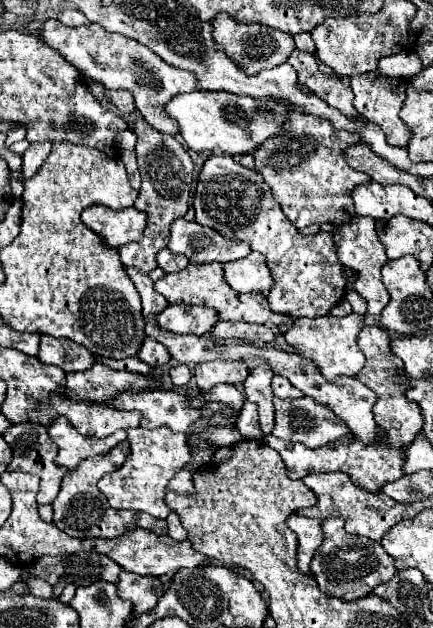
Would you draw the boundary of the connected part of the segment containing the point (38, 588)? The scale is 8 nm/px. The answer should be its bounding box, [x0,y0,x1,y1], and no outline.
[29,580,53,598]

